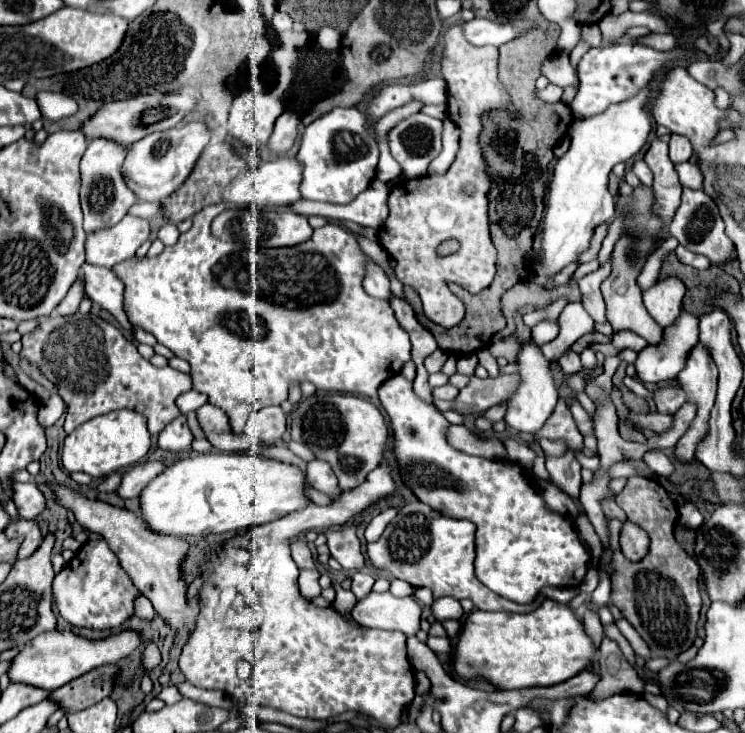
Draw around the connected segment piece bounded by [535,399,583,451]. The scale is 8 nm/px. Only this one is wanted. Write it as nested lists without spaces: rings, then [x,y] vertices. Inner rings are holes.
[[[559,399],[555,413],[547,419],[545,427],[537,433],[535,439],[547,437],[547,439],[565,439],[569,443],[569,449],[583,449],[583,435],[579,433],[575,419],[563,399]]]

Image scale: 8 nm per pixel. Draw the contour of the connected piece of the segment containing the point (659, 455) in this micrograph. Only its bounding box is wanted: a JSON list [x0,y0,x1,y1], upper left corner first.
[643,451,673,477]

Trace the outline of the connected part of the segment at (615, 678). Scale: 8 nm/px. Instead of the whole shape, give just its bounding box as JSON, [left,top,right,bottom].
[591,637,645,699]

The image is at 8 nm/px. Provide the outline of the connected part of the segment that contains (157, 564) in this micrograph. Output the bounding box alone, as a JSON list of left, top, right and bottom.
[47,483,201,631]

